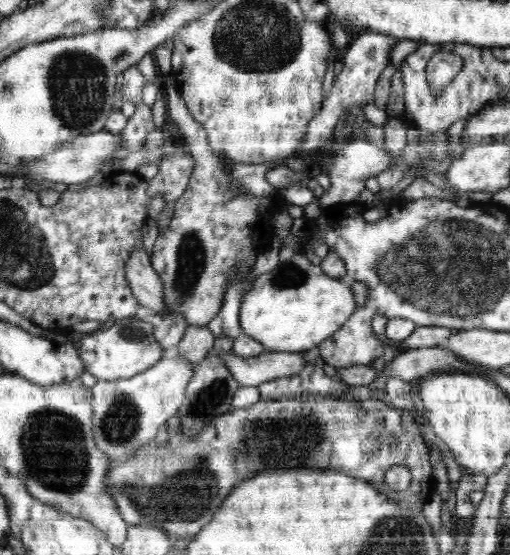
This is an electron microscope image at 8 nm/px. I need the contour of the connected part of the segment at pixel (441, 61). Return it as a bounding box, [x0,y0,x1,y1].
[427,52,463,94]

